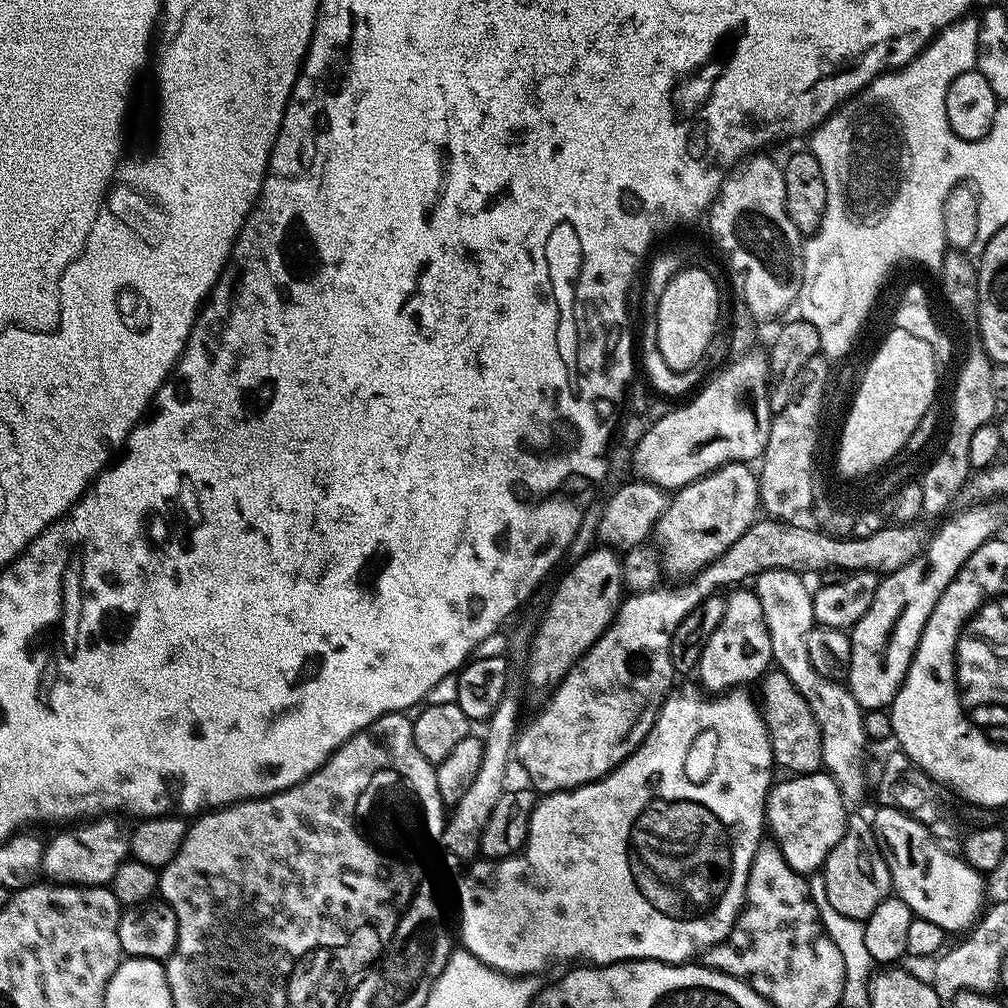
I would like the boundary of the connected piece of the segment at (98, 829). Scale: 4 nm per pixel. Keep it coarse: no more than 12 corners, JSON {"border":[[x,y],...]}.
{"border":[[116,818],[65,828],[45,845],[43,875],[111,885],[130,856]]}

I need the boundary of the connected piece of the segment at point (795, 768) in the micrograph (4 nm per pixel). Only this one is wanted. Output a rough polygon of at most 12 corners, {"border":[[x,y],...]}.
{"border":[[779,670],[759,681],[772,758],[788,774],[819,772],[818,722]]}

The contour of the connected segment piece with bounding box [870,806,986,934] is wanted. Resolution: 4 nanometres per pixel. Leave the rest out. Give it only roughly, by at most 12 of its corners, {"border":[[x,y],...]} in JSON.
{"border":[[870,823],[895,895],[945,934],[971,929],[986,880],[920,823]]}

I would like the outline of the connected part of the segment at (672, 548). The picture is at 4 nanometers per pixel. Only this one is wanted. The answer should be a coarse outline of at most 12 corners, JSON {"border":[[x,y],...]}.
{"border":[[723,464],[671,497],[662,559],[684,578],[761,511],[757,473]]}

